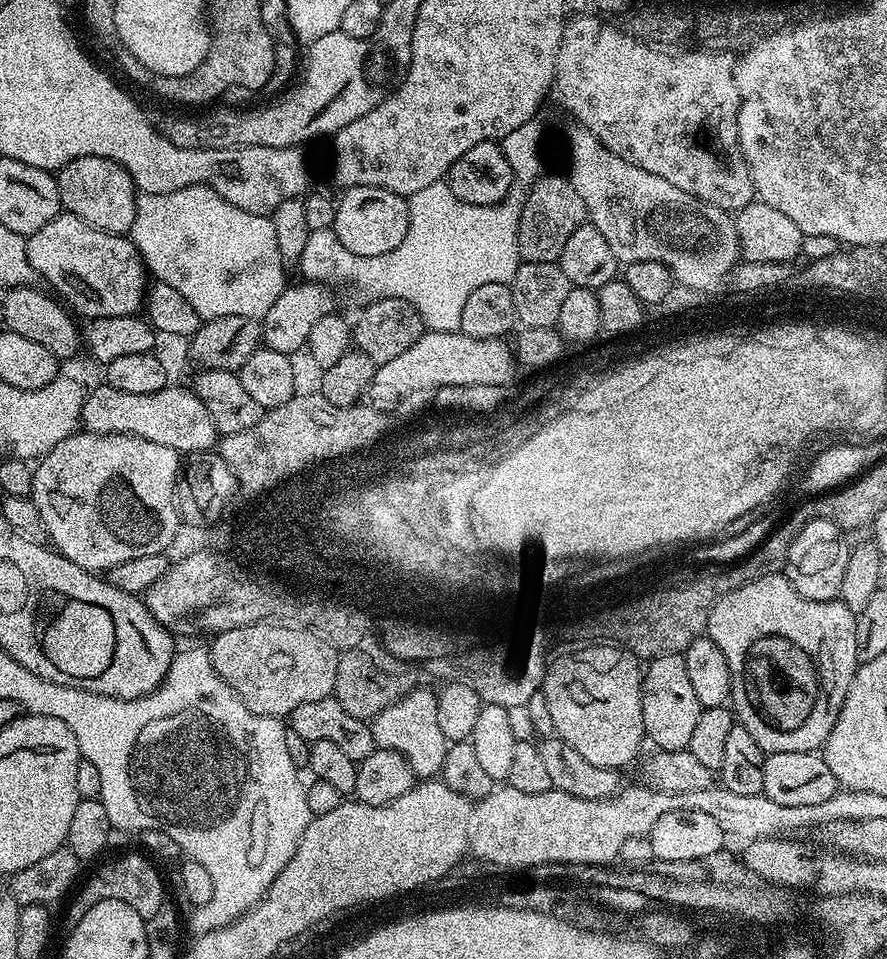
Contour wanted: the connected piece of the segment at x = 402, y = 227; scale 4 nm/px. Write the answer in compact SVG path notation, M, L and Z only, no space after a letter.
M354 186L353 188L343 189L342 195L336 200L336 213L332 223L332 233L350 250L350 254L359 256L377 256L378 254L390 254L402 238L406 238L406 230L410 226L410 214L408 213L408 201L396 192L391 192L378 186Z

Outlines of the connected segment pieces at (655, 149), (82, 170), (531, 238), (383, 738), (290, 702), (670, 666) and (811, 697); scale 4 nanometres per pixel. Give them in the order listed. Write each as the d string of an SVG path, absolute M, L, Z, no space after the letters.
M599 15L576 16L564 25L562 42L558 46L558 58L556 59L556 78L554 81L555 91L560 91L568 112L575 123L586 126L602 146L606 146L618 158L630 162L634 166L642 166L642 170L650 170L650 174L658 174L658 178L666 178L666 182L678 186L678 190L686 190L686 194L694 194L702 202L710 202L718 206L723 212L735 214L741 212L747 204L756 199L752 172L748 169L746 158L740 149L740 135L738 134L738 110L740 109L740 94L738 86L733 78L734 60L728 52L695 50L696 52L676 52L665 50L663 47L638 40L624 32L623 27L607 24Z
M83 156L68 161L55 178L60 207L67 215L82 218L82 222L103 232L131 233L138 189L121 164L110 158Z
M567 175L540 176L536 183L527 189L518 222L518 250L521 261L557 263L570 234L574 234L574 230L578 230L578 226L587 220L586 202L582 202L578 190L574 190Z
M413 687L386 706L370 722L372 743L376 748L394 750L407 760L413 777L432 778L443 769L450 741L438 726L438 702L433 689Z
M265 622L218 632L211 640L214 670L254 714L288 718L302 702L332 696L340 658L337 650L312 630Z
M683 655L659 656L644 668L642 722L644 734L661 752L683 752L688 747L702 709L686 671Z
M787 575L758 578L748 585L730 590L710 610L706 634L718 642L718 650L730 662L732 679L731 707L735 719L750 730L754 742L764 753L814 752L823 749L838 710L850 690L850 682L858 667L855 648L857 615L842 600L807 600L794 590Z

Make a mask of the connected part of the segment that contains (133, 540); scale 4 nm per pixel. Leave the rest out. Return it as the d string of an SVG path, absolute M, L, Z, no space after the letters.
M80 430L39 458L30 498L42 518L51 547L74 562L74 566L82 566L86 572L104 574L118 566L118 562L130 562L142 558L142 554L158 554L168 548L182 523L180 508L176 505L181 476L181 453L170 446L162 446L162 442L148 442L146 438L126 434L103 436Z

